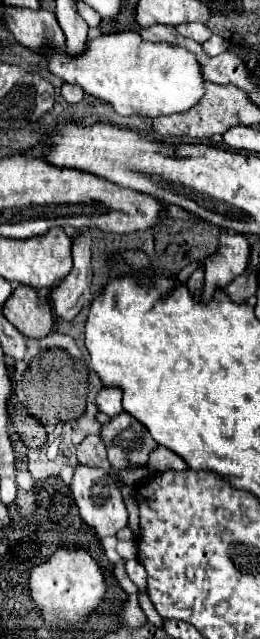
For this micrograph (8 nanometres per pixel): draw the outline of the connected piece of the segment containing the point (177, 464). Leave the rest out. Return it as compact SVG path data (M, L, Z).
M157 446L151 456L149 456L149 464L147 468L153 472L153 474L161 474L165 470L187 470L189 466L185 464L185 460L181 460L175 452L163 448L163 446Z

